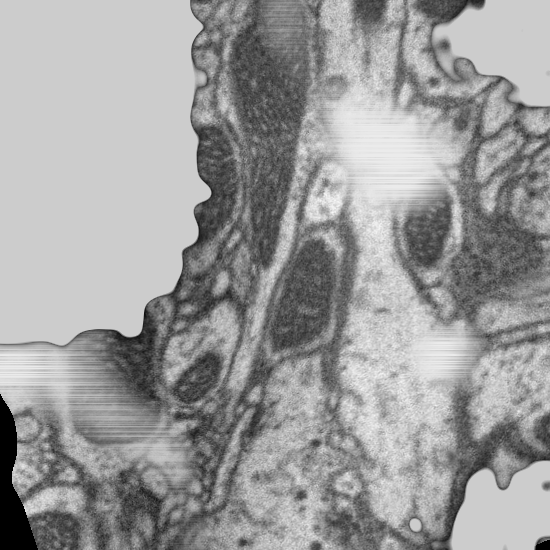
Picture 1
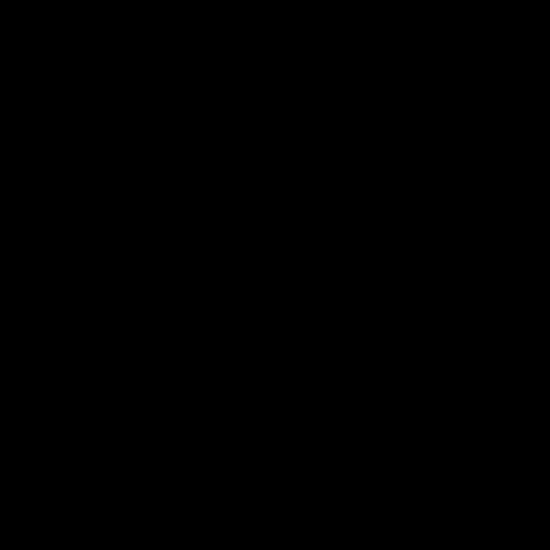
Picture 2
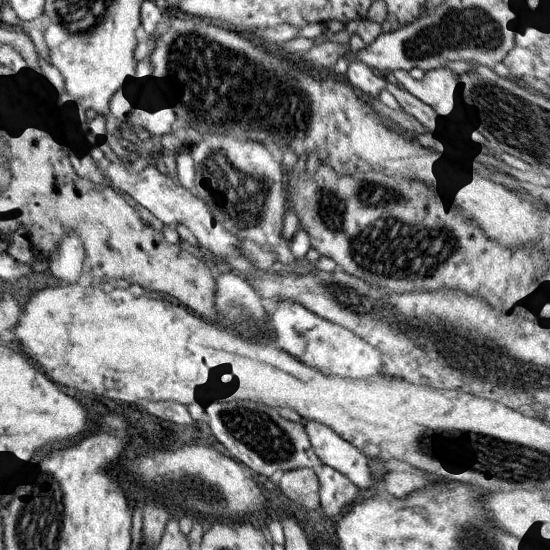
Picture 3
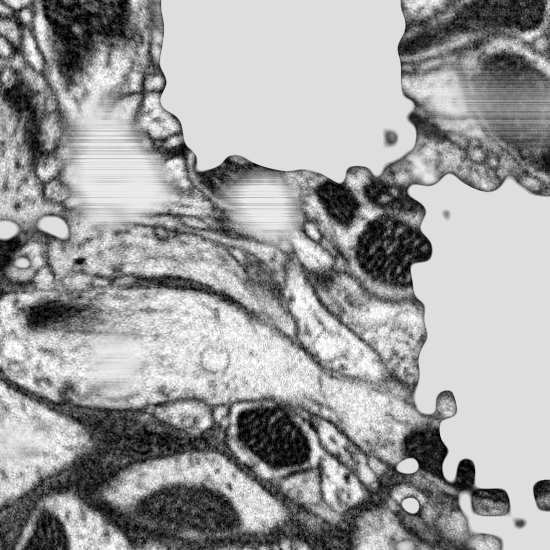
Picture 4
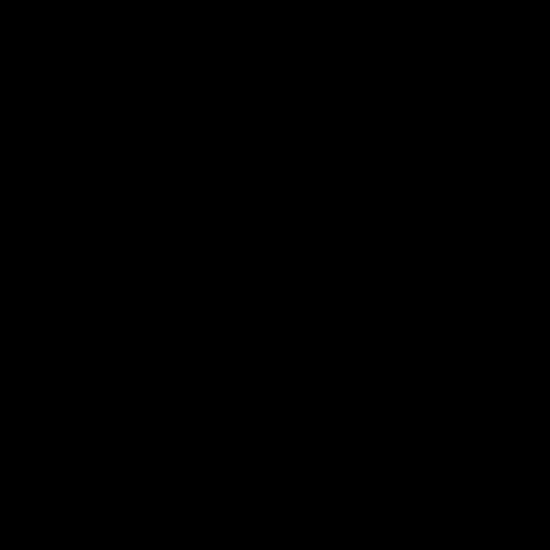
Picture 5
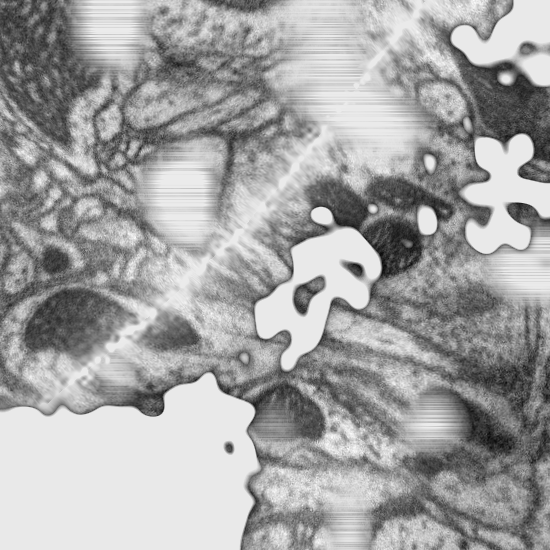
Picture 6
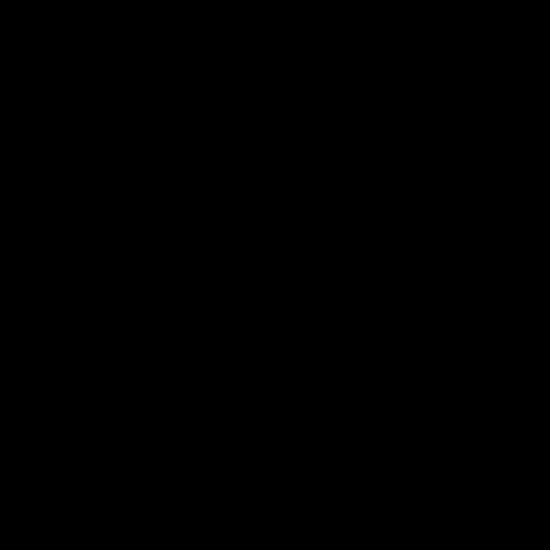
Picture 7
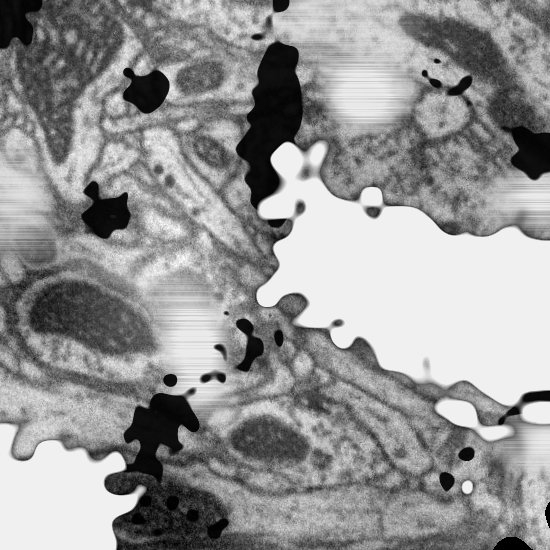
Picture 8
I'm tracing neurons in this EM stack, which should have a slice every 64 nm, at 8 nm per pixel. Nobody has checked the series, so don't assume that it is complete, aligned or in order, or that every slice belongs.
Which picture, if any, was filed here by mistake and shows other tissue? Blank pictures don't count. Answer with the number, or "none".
none

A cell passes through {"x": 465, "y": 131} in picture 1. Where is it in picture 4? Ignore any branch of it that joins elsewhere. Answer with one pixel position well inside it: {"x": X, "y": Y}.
{"x": 305, "y": 489}

